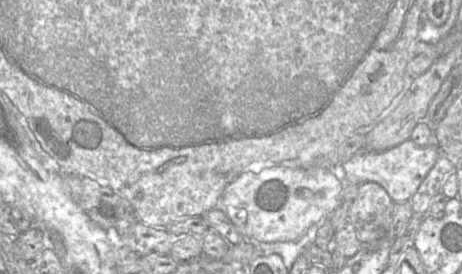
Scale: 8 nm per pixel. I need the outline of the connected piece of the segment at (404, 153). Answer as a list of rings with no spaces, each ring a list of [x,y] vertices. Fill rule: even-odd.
[[[409,139],[383,152],[363,150],[344,162],[342,166],[349,184],[376,182],[386,190],[394,203],[400,203],[411,200],[440,155],[438,145],[418,147]]]

